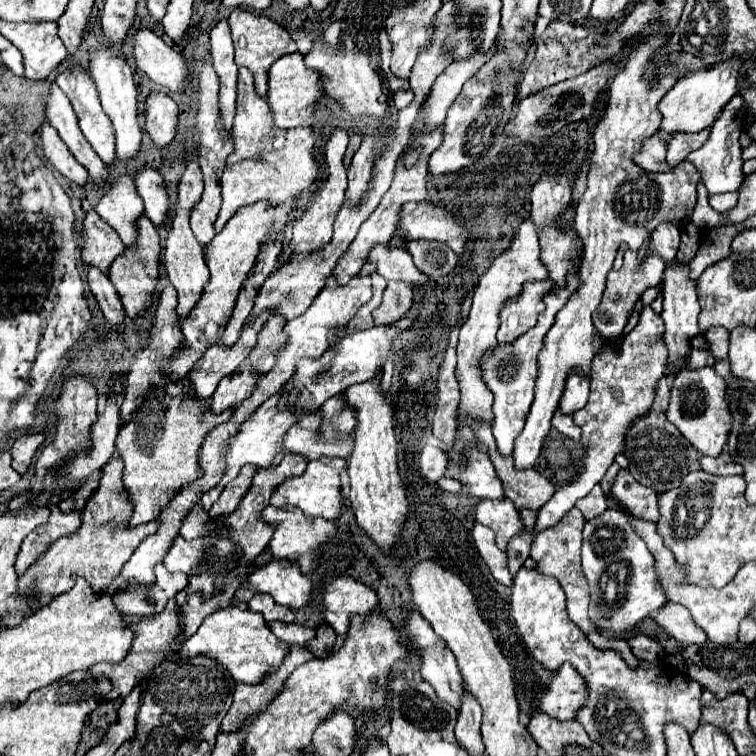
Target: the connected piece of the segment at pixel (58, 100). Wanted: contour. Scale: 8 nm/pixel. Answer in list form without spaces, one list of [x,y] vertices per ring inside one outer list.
[[[56,83],[52,85],[52,93],[48,99],[48,107],[46,107],[46,117],[48,117],[48,123],[58,131],[60,139],[68,145],[72,155],[88,169],[92,183],[100,185],[102,181],[106,181],[106,177],[108,177],[106,165],[92,151],[90,143],[84,139],[84,135],[78,127],[74,109],[70,105],[70,99],[64,95],[64,91],[60,91],[60,87]]]

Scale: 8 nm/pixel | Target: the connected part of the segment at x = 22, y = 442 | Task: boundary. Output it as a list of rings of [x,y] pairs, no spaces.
[[[30,435],[30,437],[20,437],[14,445],[12,445],[12,467],[24,475],[32,463],[32,457],[36,453],[36,449],[40,447],[40,443],[44,441],[44,435]]]

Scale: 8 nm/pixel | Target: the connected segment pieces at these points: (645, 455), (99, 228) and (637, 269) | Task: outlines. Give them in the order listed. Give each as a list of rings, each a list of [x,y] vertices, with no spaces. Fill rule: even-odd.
[[[662,377],[658,381],[658,393],[656,393],[652,411],[648,415],[644,415],[644,419],[638,419],[630,427],[630,431],[626,435],[626,451],[624,451],[624,455],[630,461],[632,477],[638,483],[654,489],[656,493],[664,493],[664,491],[668,491],[672,487],[678,487],[688,473],[702,469],[700,467],[700,453],[666,419],[668,399],[670,399],[670,383],[668,383],[668,379]]]
[[[90,211],[84,219],[84,231],[82,231],[84,247],[82,247],[82,263],[84,267],[96,267],[104,275],[108,275],[108,269],[116,255],[124,253],[124,243],[120,243],[120,237],[108,223],[96,215],[96,211]]]
[[[646,241],[644,247],[642,247],[640,251],[636,251],[636,253],[626,251],[626,253],[624,253],[624,265],[622,265],[618,271],[610,271],[610,273],[608,273],[606,289],[604,289],[600,307],[598,307],[596,315],[592,315],[592,323],[594,323],[594,327],[600,331],[600,335],[602,335],[604,339],[612,339],[612,337],[620,335],[622,329],[626,327],[626,321],[628,321],[630,311],[634,309],[634,305],[636,305],[636,301],[642,297],[642,293],[644,293],[646,289],[650,289],[650,287],[656,287],[656,285],[662,281],[662,273],[664,273],[666,263],[664,263],[658,255],[646,257],[646,245],[648,245],[648,241]]]

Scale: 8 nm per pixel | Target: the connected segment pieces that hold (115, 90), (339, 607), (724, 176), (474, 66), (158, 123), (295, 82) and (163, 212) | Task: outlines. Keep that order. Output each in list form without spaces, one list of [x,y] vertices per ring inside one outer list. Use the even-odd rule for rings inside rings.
[[[106,49],[106,51],[92,53],[88,73],[98,87],[98,93],[100,93],[102,107],[104,107],[106,115],[114,123],[118,159],[122,159],[122,161],[136,159],[138,153],[140,153],[140,143],[142,143],[142,129],[140,129],[140,123],[138,123],[138,91],[136,91],[130,67],[126,65],[124,59],[118,59],[112,49]]]
[[[352,577],[326,579],[324,583],[324,615],[340,635],[346,635],[354,615],[370,615],[378,605],[378,595]]]
[[[736,95],[726,107],[724,111],[720,113],[720,117],[714,121],[712,125],[712,133],[708,137],[708,141],[692,151],[688,155],[688,161],[698,169],[700,177],[702,177],[702,183],[708,191],[708,197],[712,195],[720,195],[720,193],[738,193],[742,183],[744,183],[744,171],[742,171],[742,147],[738,143],[740,139],[740,129],[742,129],[742,123],[738,121],[738,111],[744,107],[744,99],[740,95]]]
[[[490,51],[490,53],[476,53],[476,55],[470,55],[468,59],[456,61],[456,63],[446,67],[446,71],[436,79],[436,83],[432,87],[432,93],[428,97],[428,107],[426,107],[426,113],[424,113],[424,121],[428,123],[428,127],[436,127],[436,125],[444,123],[450,105],[454,103],[454,99],[462,91],[462,85],[472,75],[476,75],[476,71],[492,55],[494,55],[494,51]]]
[[[152,93],[146,101],[144,129],[152,137],[154,145],[164,149],[176,137],[178,125],[178,105],[160,93]]]
[[[292,53],[292,55],[284,55],[282,59],[278,59],[270,69],[268,85],[270,85],[268,103],[272,107],[272,117],[274,117],[276,127],[294,129],[294,127],[304,127],[304,125],[312,123],[314,109],[324,91],[322,89],[322,73],[316,69],[308,69],[304,65],[302,53]]]
[[[144,169],[142,173],[134,175],[134,183],[136,183],[138,195],[144,199],[146,217],[152,219],[154,227],[162,227],[168,219],[168,209],[170,209],[164,179],[160,177],[158,171]]]

